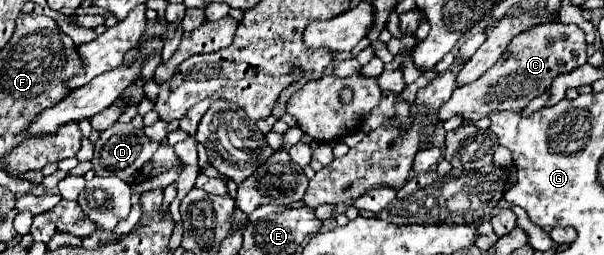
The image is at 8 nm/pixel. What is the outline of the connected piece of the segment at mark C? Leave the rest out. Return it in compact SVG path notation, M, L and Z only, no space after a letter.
M575 24L539 26L531 34L519 34L515 46L511 44L507 54L475 82L459 86L453 96L437 110L437 120L445 122L451 116L463 116L467 122L475 122L491 112L511 110L521 112L533 98L545 94L559 74L567 74L587 62L585 34Z

